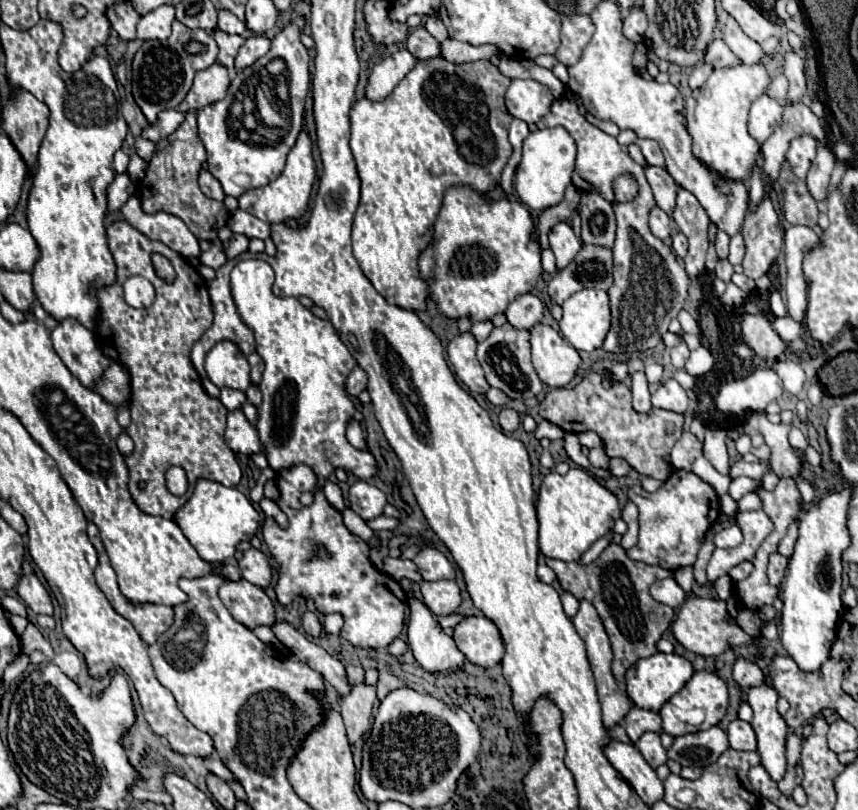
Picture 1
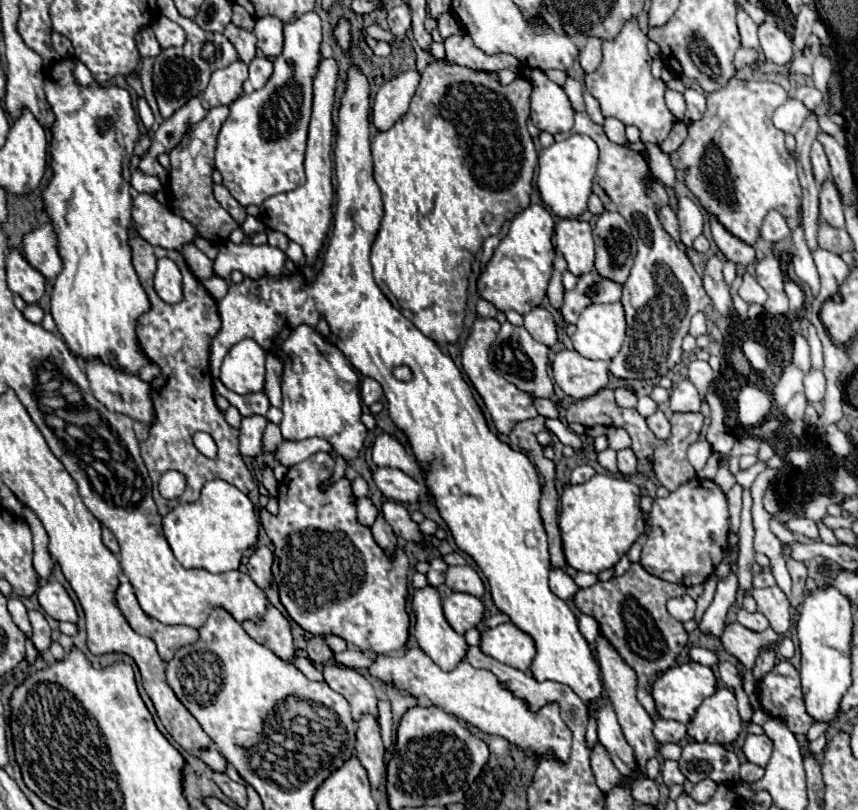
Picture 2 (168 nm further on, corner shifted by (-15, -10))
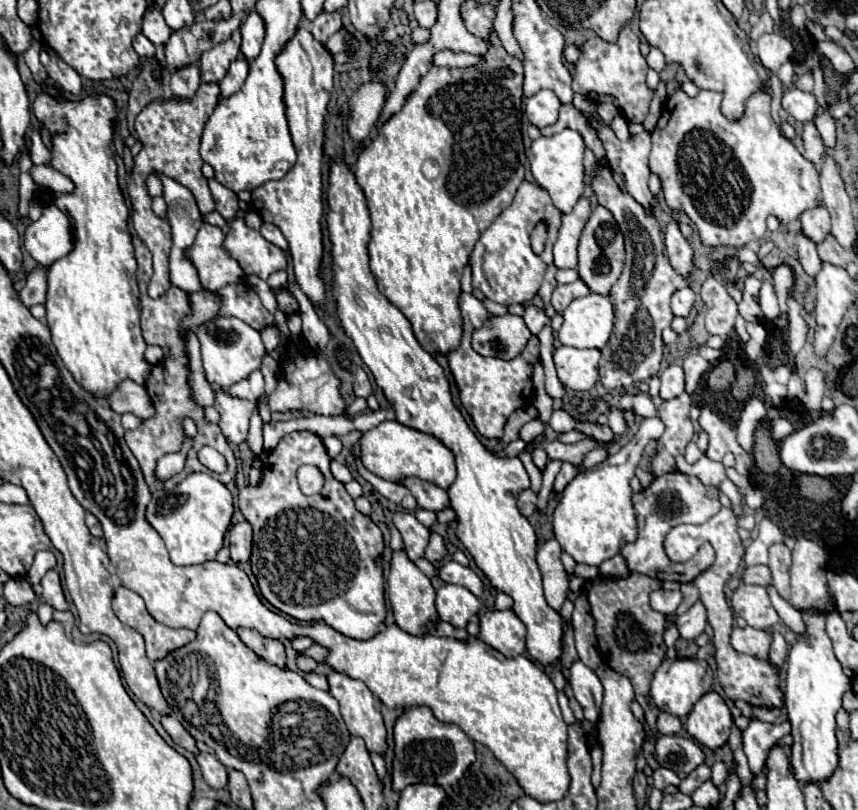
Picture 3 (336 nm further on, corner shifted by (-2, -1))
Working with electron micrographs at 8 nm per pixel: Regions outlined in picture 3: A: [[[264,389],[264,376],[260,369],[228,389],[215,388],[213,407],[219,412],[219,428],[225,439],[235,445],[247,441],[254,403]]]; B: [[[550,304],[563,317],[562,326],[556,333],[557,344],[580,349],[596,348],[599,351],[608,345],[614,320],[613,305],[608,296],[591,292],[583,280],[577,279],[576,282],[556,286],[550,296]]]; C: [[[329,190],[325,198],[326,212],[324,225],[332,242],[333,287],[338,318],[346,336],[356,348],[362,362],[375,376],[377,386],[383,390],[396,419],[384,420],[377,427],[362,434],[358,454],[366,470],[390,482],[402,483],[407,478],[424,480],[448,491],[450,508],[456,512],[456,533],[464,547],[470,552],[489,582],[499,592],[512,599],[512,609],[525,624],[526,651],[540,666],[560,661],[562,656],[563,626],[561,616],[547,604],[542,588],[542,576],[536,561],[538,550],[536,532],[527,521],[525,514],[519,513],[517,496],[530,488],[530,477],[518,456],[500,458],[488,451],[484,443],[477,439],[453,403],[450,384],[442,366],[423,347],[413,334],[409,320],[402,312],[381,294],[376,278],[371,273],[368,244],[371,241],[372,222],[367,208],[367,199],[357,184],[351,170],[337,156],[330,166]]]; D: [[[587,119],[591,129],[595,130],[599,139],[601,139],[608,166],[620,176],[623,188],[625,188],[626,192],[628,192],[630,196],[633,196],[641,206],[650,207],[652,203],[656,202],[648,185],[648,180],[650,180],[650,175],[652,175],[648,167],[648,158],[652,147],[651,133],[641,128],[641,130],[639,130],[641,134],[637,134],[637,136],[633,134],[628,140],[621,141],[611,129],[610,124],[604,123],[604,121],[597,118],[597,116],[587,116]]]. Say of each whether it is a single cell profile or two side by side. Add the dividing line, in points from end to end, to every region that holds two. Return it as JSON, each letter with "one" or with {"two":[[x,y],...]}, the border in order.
{"A":{"two":[[225,390],[233,395],[249,399],[253,403]]},"B":{"two":[[590,293],[577,297],[562,314]]},"C":{"two":[[395,421],[434,435],[452,453],[455,460],[455,477],[448,490]]},"D":"one"}

